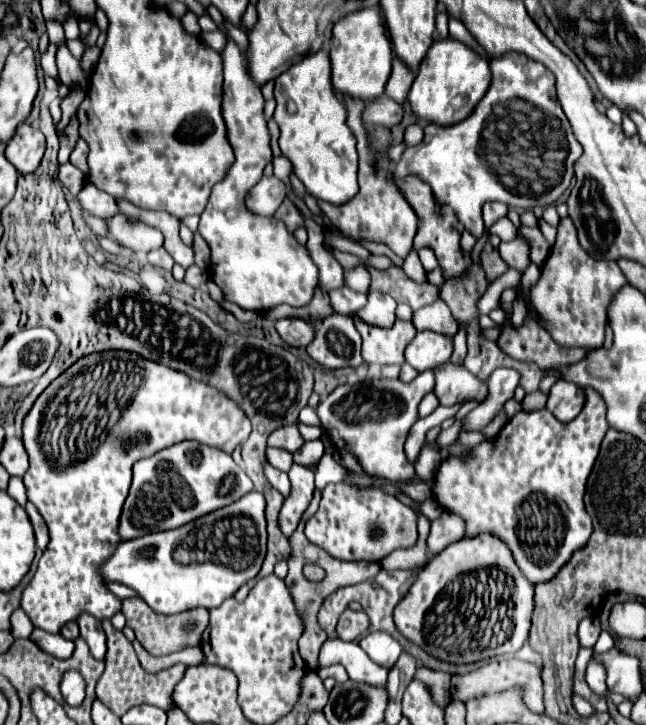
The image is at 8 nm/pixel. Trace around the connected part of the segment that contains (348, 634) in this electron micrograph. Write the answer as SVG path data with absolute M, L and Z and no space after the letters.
M346 609L338 620L336 632L342 640L356 640L362 634L362 630L368 630L368 626L370 626L370 622L363 611Z

